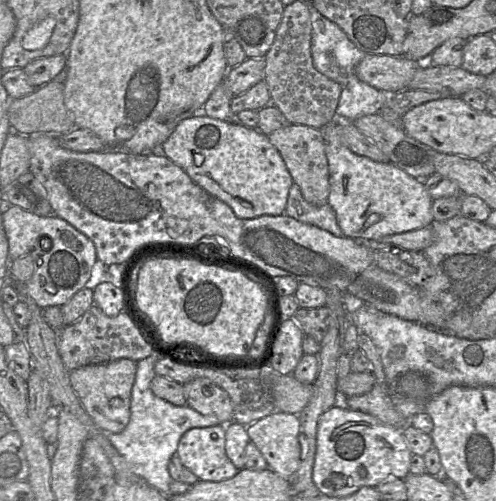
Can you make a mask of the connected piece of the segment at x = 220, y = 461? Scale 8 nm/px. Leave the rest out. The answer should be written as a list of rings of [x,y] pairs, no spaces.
[[[225,426],[192,428],[179,441],[176,454],[182,465],[201,481],[227,480],[239,471],[226,455]]]

